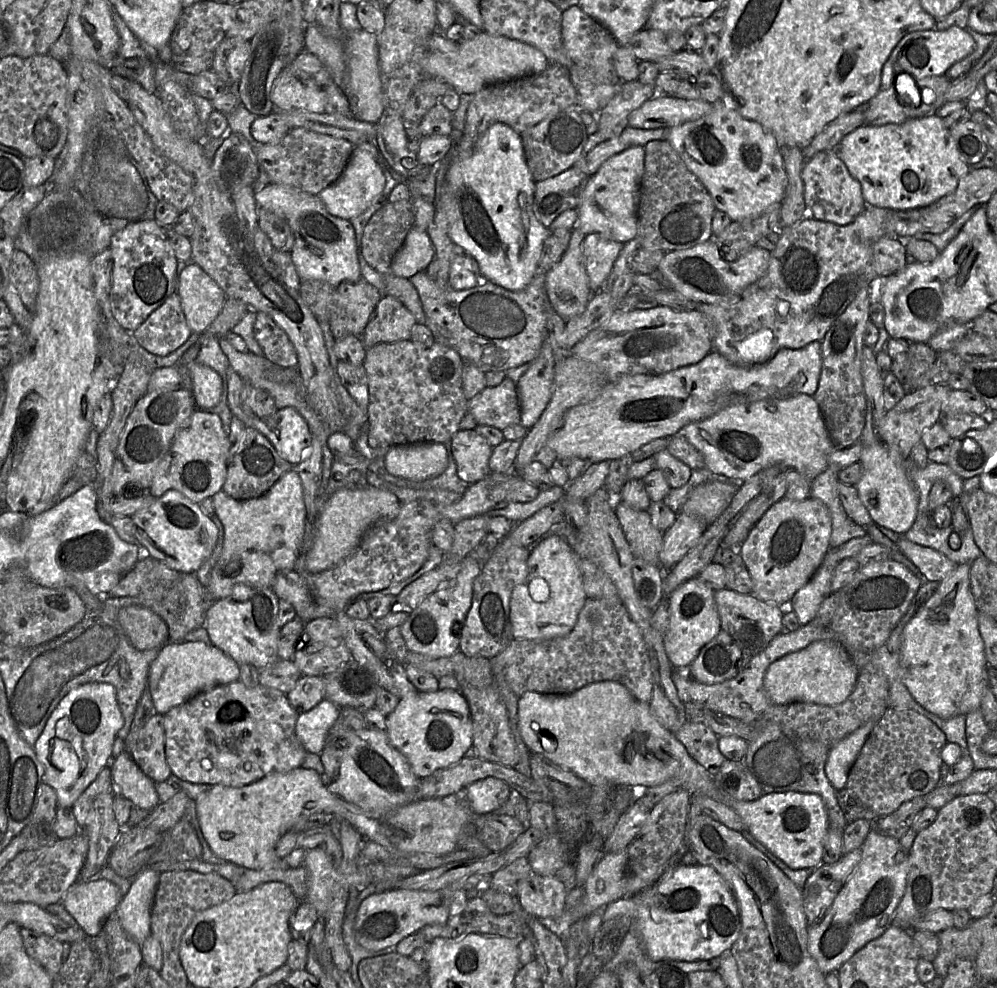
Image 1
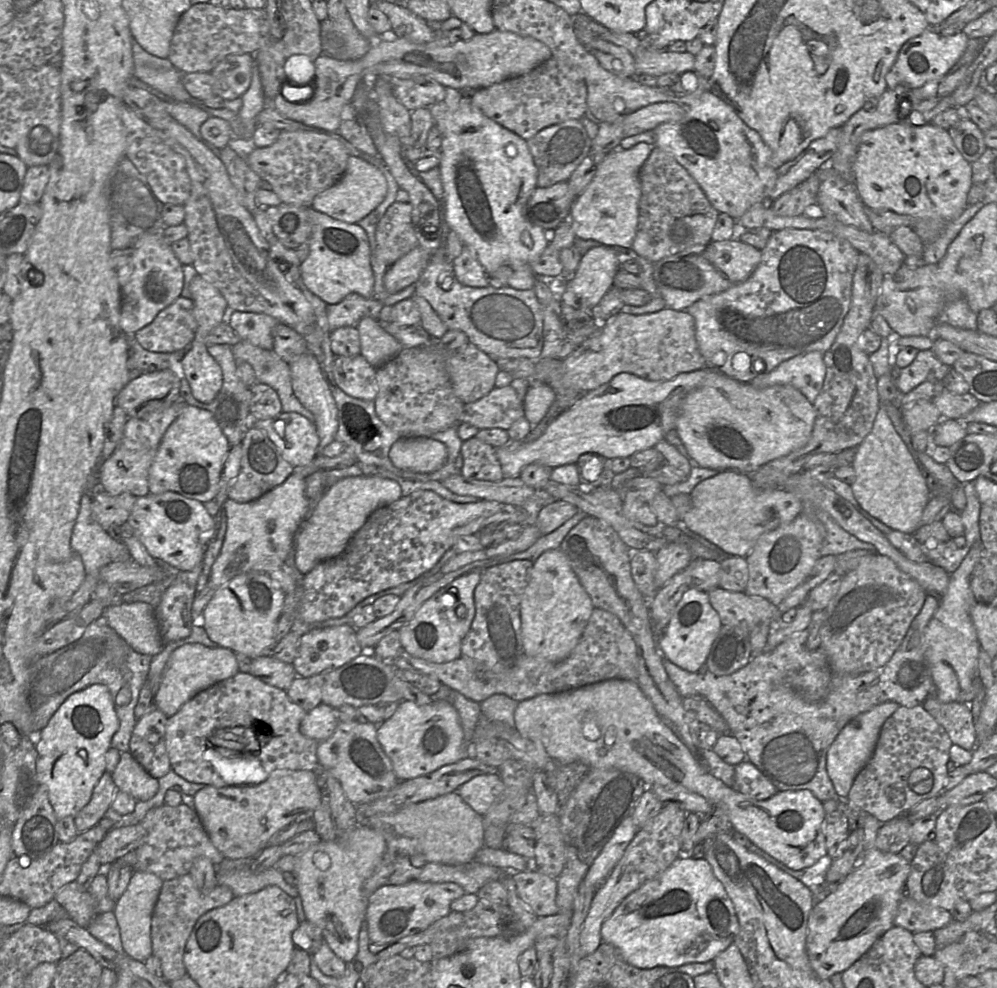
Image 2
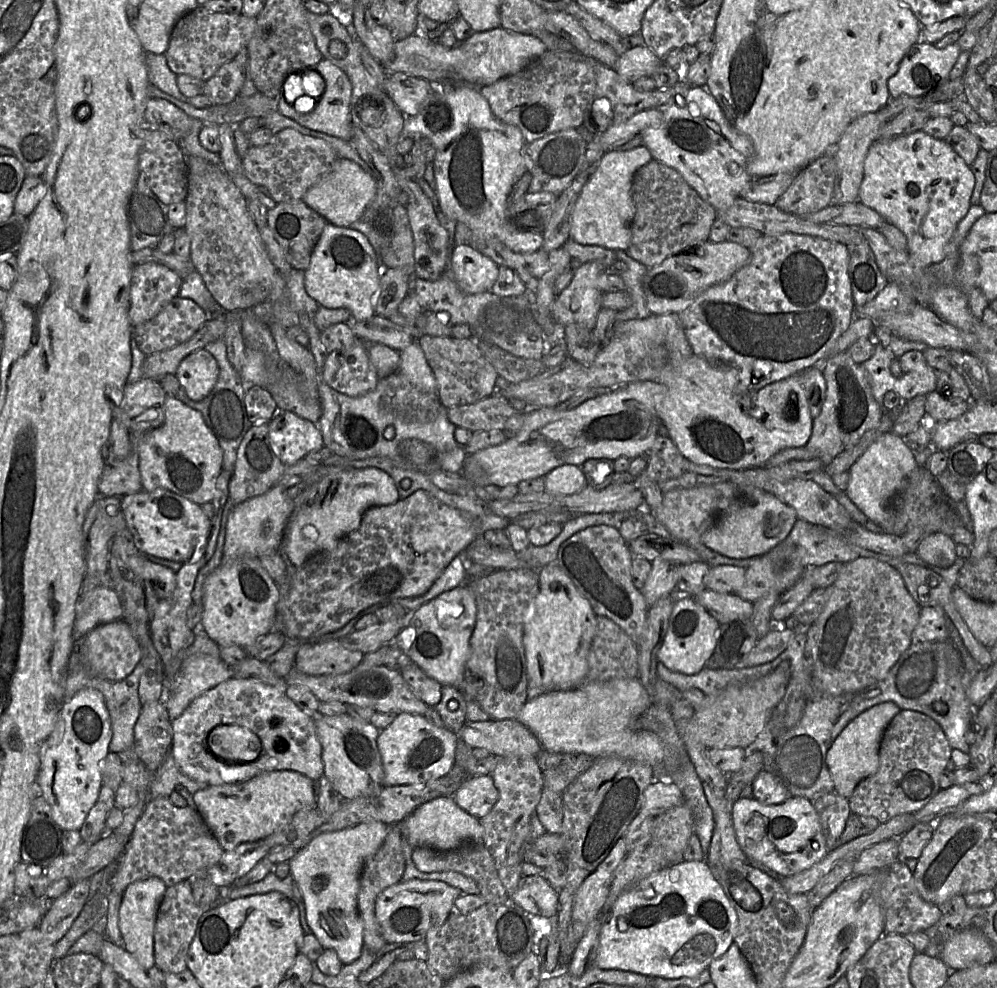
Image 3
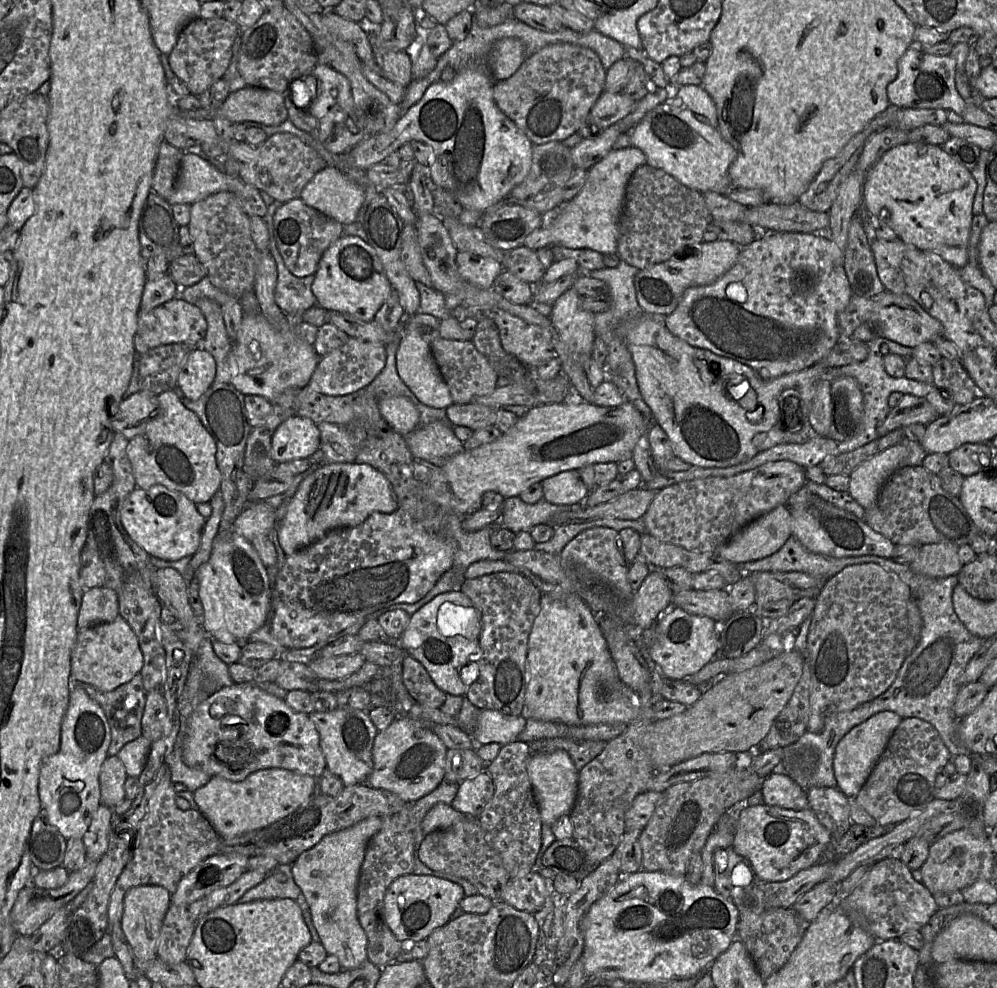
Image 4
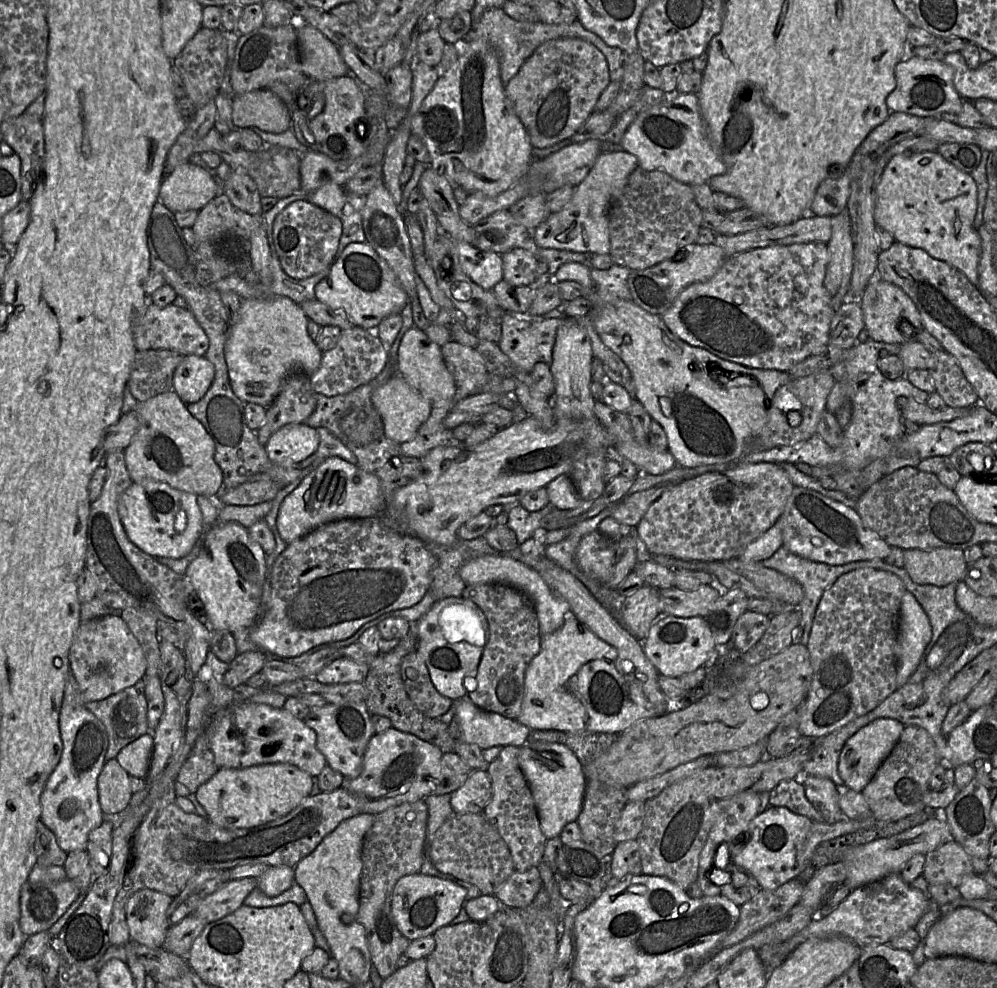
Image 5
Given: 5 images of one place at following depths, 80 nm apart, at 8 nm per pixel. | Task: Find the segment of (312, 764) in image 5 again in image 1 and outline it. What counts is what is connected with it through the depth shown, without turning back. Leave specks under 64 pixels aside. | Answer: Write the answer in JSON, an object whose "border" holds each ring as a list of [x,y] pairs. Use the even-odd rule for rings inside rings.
{"border":[[[237,680],[225,685],[220,685],[211,690],[201,692],[183,704],[172,708],[163,715],[165,732],[165,757],[171,773],[183,781],[192,784],[206,784],[209,786],[222,785],[226,787],[243,787],[253,784],[266,775],[274,772],[287,772],[302,766],[307,751],[296,736],[296,722],[300,713],[290,704],[285,693],[278,689],[269,688],[261,684],[249,687]]]}

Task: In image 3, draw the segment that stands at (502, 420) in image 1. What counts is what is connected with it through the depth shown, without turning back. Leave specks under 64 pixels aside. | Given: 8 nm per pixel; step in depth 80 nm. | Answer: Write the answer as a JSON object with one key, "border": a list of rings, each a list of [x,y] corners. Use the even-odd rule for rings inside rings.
{"border":[[[497,393],[477,403],[447,409],[453,424],[473,432],[503,430],[507,419],[515,413],[510,400]]]}

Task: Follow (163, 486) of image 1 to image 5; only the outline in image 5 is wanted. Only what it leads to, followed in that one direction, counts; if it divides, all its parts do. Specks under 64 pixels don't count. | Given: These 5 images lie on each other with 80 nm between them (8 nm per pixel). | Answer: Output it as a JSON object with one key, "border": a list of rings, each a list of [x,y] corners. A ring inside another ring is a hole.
{"border":[[[170,390],[138,402],[134,410],[139,427],[124,450],[132,482],[164,482],[172,488],[197,496],[218,497],[223,488],[223,473],[214,460],[215,444],[176,392]]]}

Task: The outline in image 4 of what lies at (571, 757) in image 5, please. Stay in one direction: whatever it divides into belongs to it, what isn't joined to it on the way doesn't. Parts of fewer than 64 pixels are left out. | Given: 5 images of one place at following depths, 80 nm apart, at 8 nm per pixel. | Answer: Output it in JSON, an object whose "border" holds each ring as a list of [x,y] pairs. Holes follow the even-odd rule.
{"border":[[[564,750],[532,753],[527,762],[527,772],[540,811],[541,823],[551,827],[561,816],[569,816],[577,795],[579,775],[569,754]]]}

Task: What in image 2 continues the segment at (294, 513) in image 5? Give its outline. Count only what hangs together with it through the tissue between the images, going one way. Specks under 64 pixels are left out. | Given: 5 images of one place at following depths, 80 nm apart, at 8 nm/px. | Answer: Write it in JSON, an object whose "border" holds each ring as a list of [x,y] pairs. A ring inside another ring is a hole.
{"border":[[[378,476],[346,477],[328,487],[317,501],[310,502],[310,511],[295,536],[295,564],[298,570],[305,575],[319,563],[343,554],[374,510],[402,497],[401,488],[394,480]]]}

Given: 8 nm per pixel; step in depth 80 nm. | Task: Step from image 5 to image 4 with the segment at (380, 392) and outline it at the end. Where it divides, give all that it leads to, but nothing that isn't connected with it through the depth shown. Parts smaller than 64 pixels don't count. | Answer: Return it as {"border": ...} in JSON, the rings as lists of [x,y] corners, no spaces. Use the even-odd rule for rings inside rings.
{"border":[[[384,396],[378,402],[379,412],[389,429],[406,437],[420,425],[415,401],[403,396]]]}

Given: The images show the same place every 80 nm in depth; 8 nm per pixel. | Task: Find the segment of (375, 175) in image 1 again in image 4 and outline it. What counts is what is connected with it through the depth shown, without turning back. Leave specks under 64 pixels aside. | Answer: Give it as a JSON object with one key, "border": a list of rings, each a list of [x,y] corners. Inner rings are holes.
{"border":[[[327,165],[303,189],[300,199],[342,225],[355,221],[365,193],[335,166]]]}

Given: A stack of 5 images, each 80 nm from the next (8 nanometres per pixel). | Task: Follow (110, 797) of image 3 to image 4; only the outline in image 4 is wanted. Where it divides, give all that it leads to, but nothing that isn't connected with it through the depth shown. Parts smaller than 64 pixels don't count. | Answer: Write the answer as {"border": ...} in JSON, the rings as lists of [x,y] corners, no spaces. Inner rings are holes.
{"border":[[[100,804],[91,824],[81,839],[86,850],[86,858],[98,861],[108,849],[108,839],[112,828],[112,809]]]}

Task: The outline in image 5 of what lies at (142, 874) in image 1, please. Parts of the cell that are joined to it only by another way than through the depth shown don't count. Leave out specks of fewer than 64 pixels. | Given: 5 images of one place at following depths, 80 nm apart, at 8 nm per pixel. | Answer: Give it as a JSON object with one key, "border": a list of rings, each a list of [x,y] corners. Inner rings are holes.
{"border":[[[151,889],[133,893],[126,903],[126,921],[131,941],[162,948],[169,930],[167,910],[172,897]]]}

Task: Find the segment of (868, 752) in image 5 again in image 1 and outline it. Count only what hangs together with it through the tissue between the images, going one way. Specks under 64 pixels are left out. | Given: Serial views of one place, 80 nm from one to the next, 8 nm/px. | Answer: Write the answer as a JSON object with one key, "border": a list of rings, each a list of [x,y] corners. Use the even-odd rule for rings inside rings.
{"border":[[[871,721],[864,724],[830,749],[825,771],[836,790],[846,788],[850,769],[876,722]]]}

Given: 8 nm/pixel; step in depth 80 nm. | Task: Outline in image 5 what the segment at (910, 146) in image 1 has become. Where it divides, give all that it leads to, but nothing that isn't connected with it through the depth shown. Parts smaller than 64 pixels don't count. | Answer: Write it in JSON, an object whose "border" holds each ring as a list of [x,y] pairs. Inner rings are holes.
{"border":[[[937,151],[901,153],[885,166],[875,188],[874,220],[892,234],[895,241],[921,248],[931,257],[944,261],[966,275],[978,287],[978,265],[981,257],[981,238],[974,227],[977,211],[977,185],[965,173],[943,158]]]}

